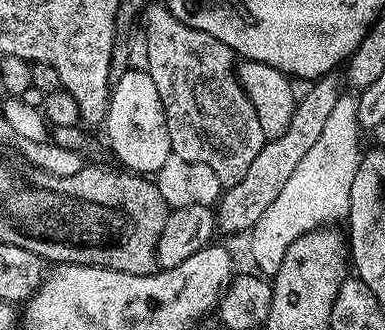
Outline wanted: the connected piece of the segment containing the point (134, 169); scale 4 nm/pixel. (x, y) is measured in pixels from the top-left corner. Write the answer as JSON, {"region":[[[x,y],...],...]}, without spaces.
{"region":[[[130,68],[111,88],[105,129],[110,149],[123,170],[139,175],[156,175],[172,155],[160,91],[156,91],[156,83],[152,83],[149,73],[143,70]]]}

